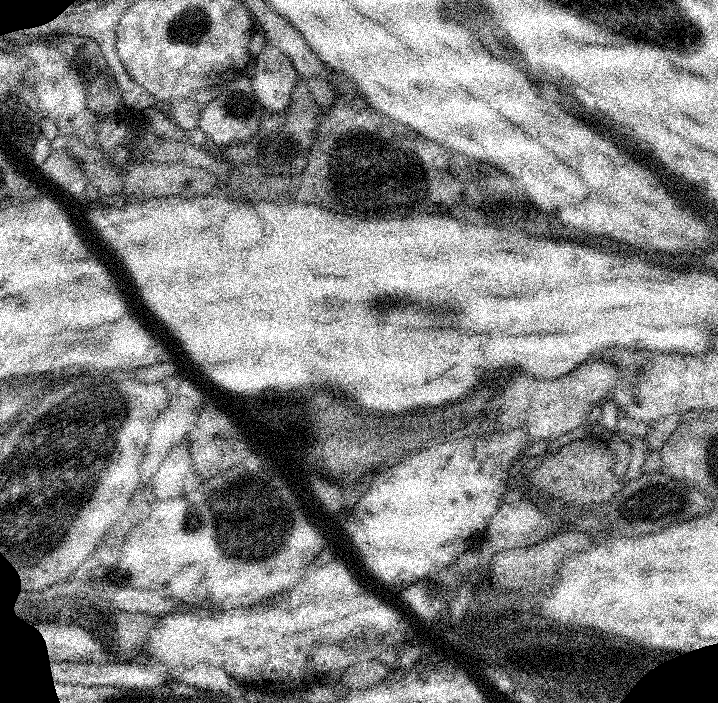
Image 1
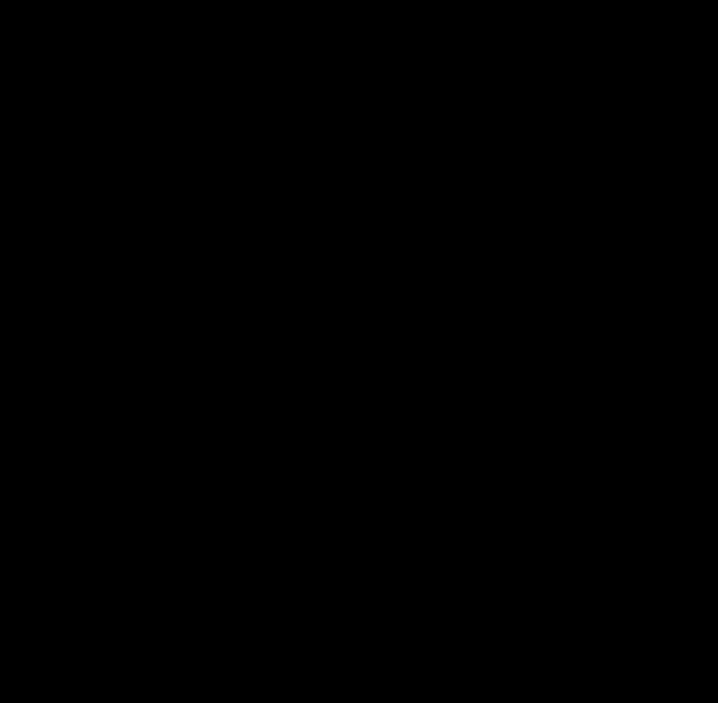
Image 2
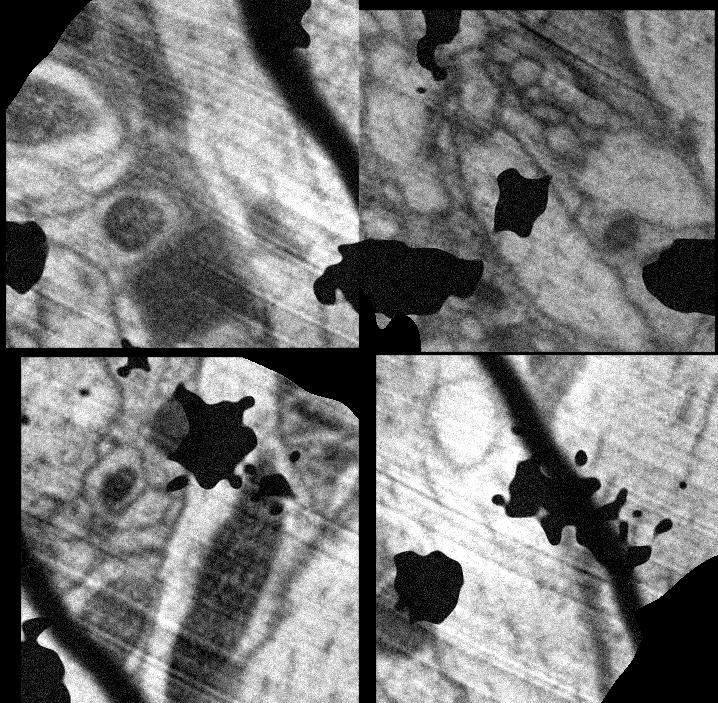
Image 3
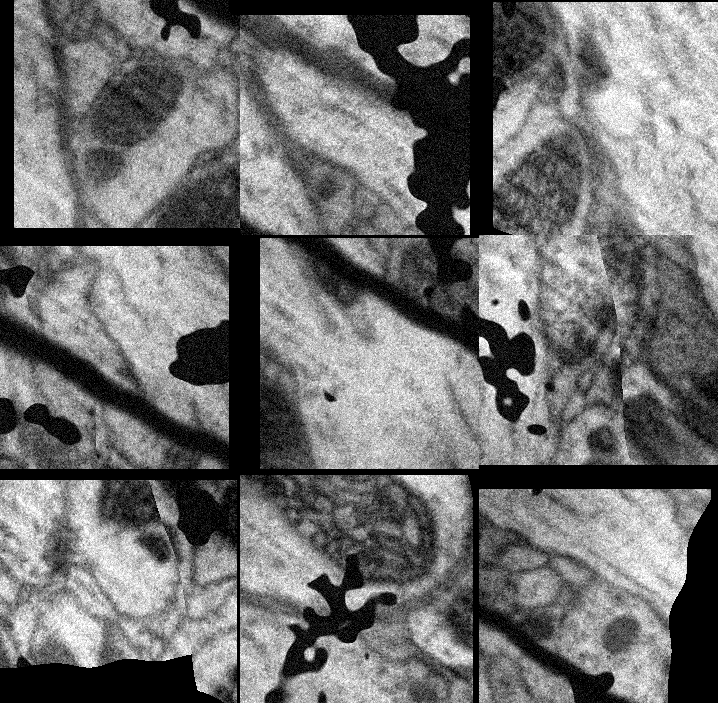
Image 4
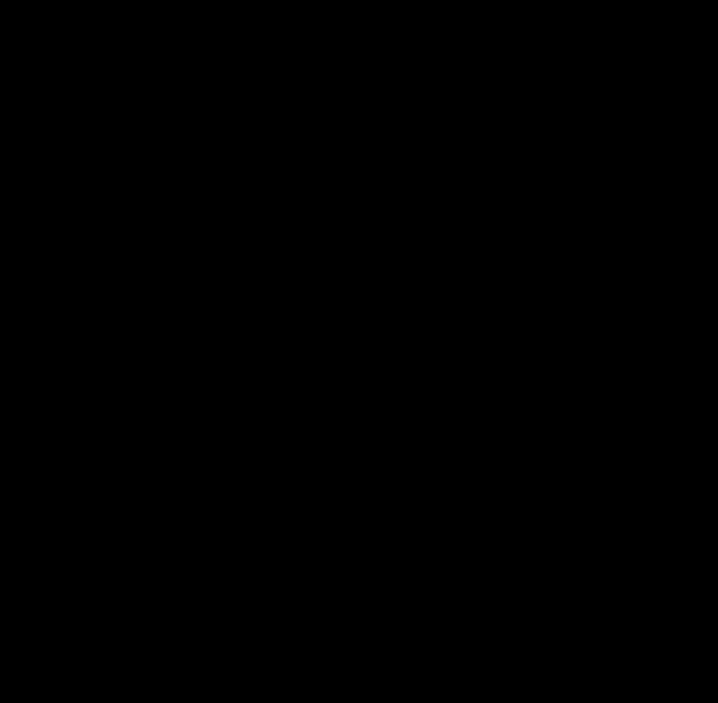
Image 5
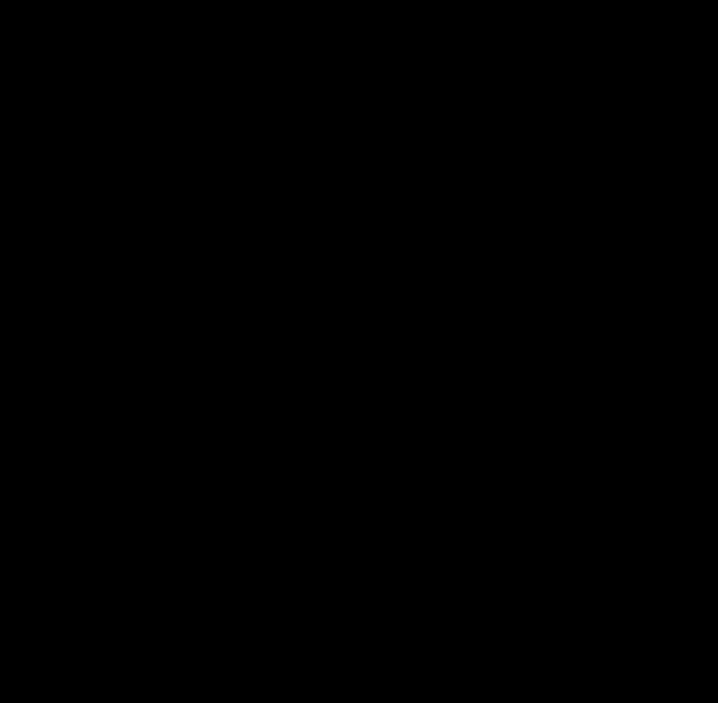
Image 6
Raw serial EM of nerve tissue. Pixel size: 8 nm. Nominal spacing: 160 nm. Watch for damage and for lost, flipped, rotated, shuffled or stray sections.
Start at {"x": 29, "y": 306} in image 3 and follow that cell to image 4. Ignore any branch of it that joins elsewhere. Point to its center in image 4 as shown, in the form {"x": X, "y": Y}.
{"x": 79, "y": 582}

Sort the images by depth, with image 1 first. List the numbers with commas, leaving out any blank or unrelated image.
1, 4, 3

